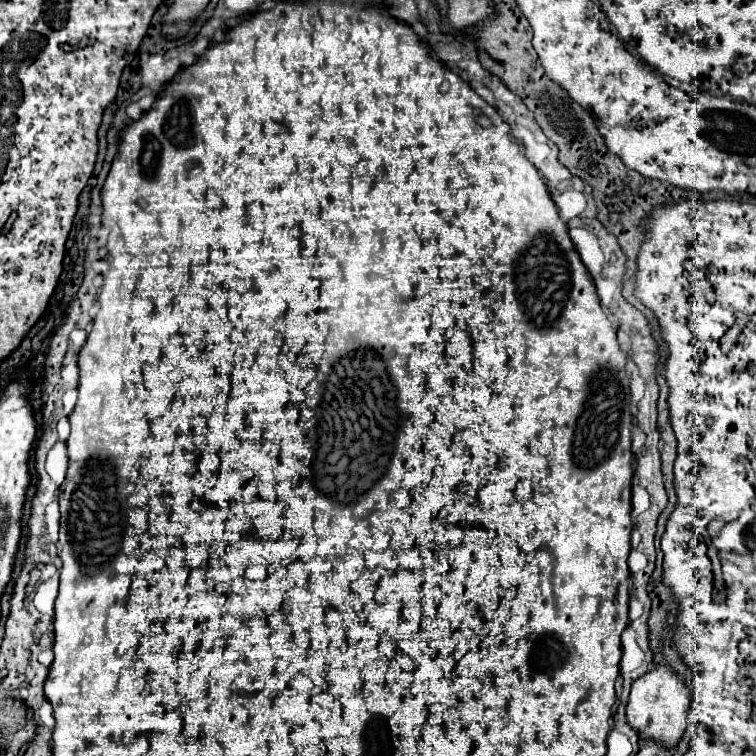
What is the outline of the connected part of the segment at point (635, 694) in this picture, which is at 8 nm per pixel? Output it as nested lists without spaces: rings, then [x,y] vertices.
[[[659,667],[659,671],[649,671],[633,683],[627,703],[627,723],[637,731],[641,741],[655,741],[665,749],[675,749],[687,729],[689,703],[691,693],[687,683],[681,681],[669,667]]]

